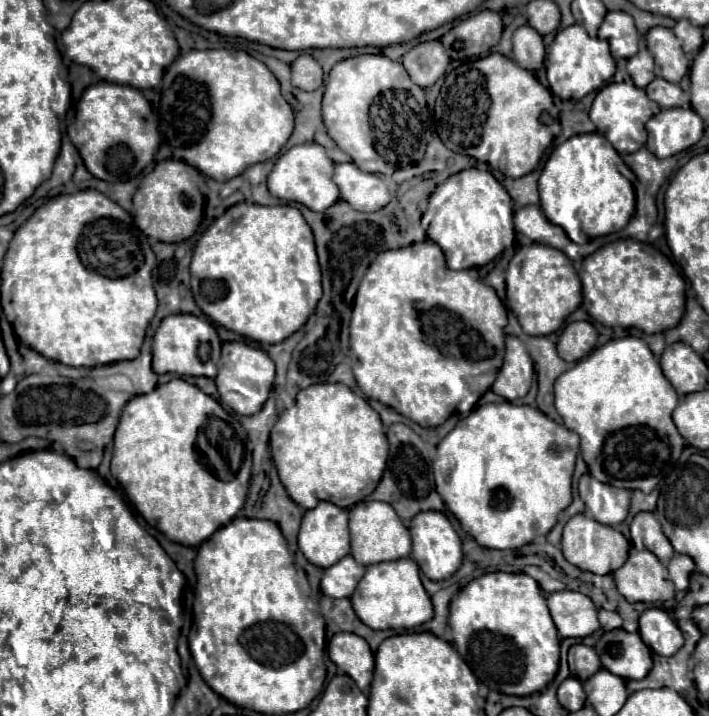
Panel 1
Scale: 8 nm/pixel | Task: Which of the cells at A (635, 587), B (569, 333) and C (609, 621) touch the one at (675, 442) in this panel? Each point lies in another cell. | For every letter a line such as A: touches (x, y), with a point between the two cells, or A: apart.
A: apart
B: touches (586, 356)
C: apart

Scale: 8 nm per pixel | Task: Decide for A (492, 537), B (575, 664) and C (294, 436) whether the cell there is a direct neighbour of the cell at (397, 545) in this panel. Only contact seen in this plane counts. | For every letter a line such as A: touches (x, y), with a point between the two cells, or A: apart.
A: apart
B: apart
C: touches (356, 503)

